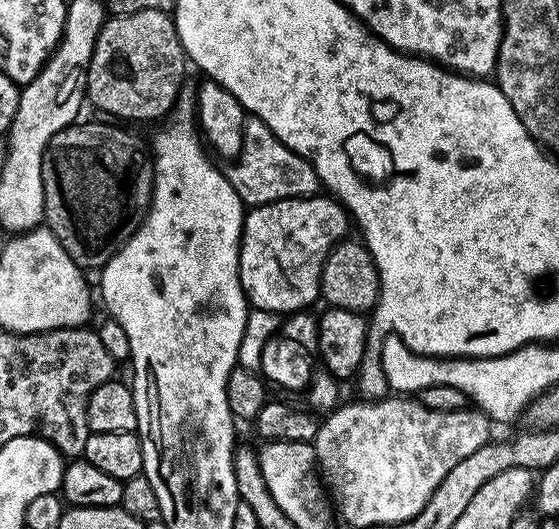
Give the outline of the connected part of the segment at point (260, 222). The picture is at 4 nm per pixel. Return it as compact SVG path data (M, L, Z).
M328 194L253 207L244 217L240 239L240 284L249 305L277 314L311 309L311 304L321 299L324 260L331 248L349 235L348 224L350 228L348 211Z

